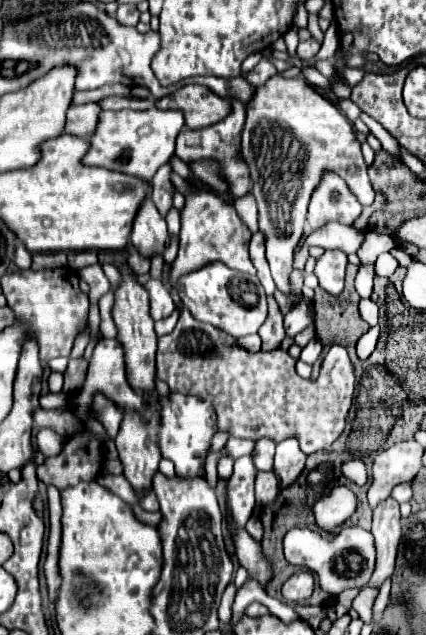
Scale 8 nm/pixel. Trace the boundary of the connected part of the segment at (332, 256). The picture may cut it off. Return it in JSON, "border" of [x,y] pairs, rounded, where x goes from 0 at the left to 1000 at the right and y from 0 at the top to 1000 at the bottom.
{"border":[[[770,394],[761,397],[746,413],[742,413],[742,422],[737,422],[737,431],[751,444],[751,450],[779,463],[779,466],[793,466],[808,454],[808,422],[812,422],[817,409],[812,409],[812,400],[798,397],[798,394]]]}

